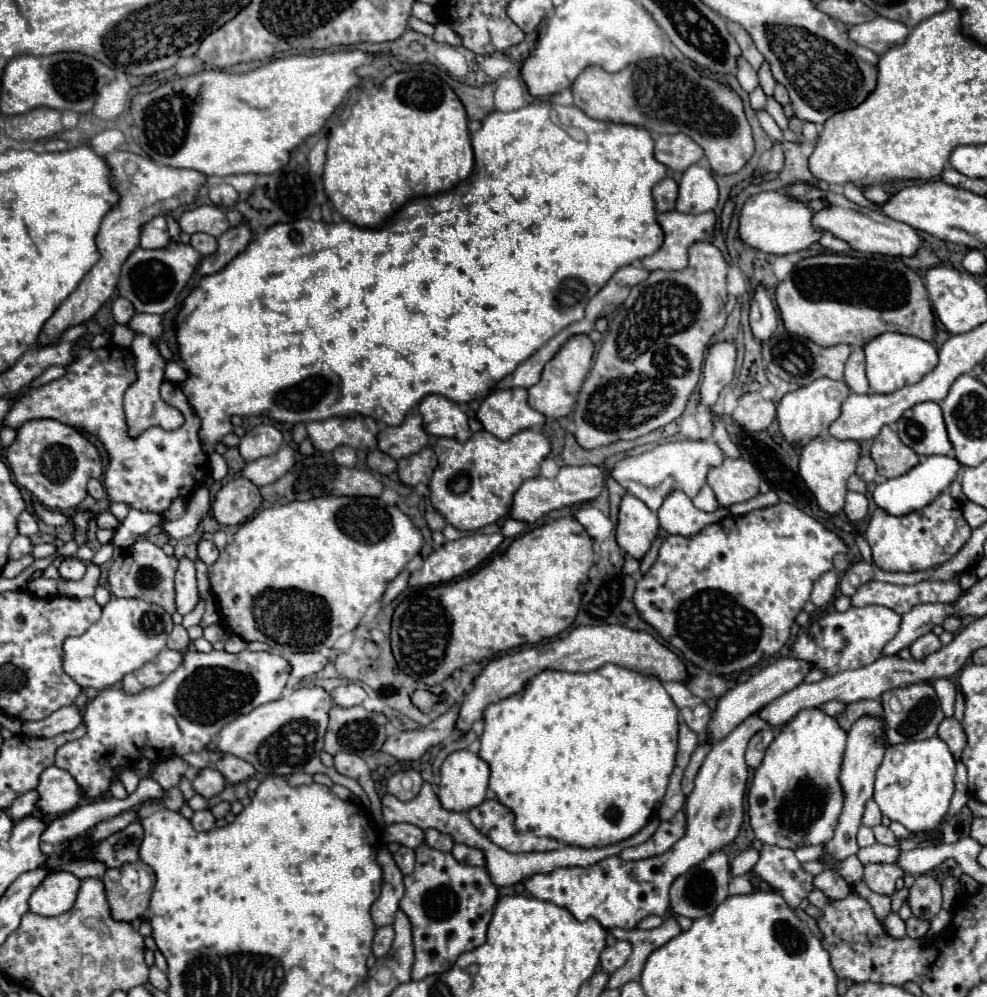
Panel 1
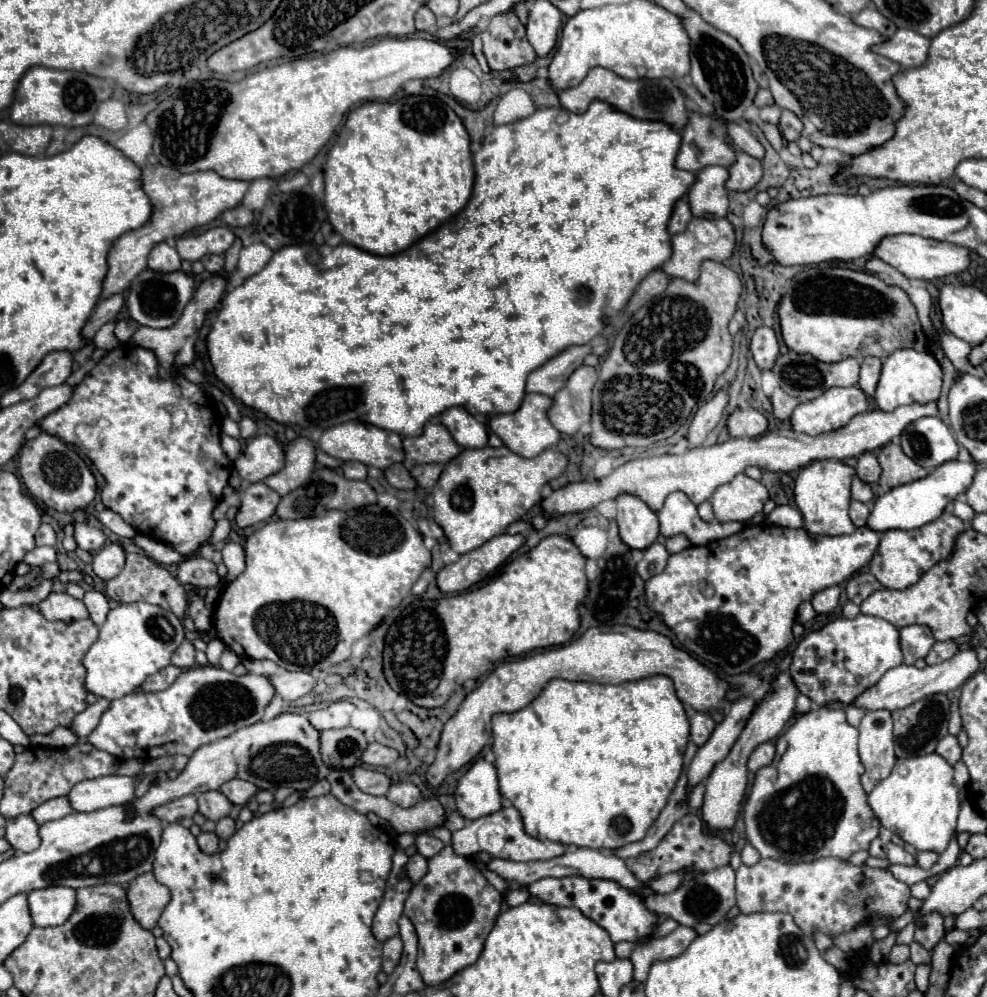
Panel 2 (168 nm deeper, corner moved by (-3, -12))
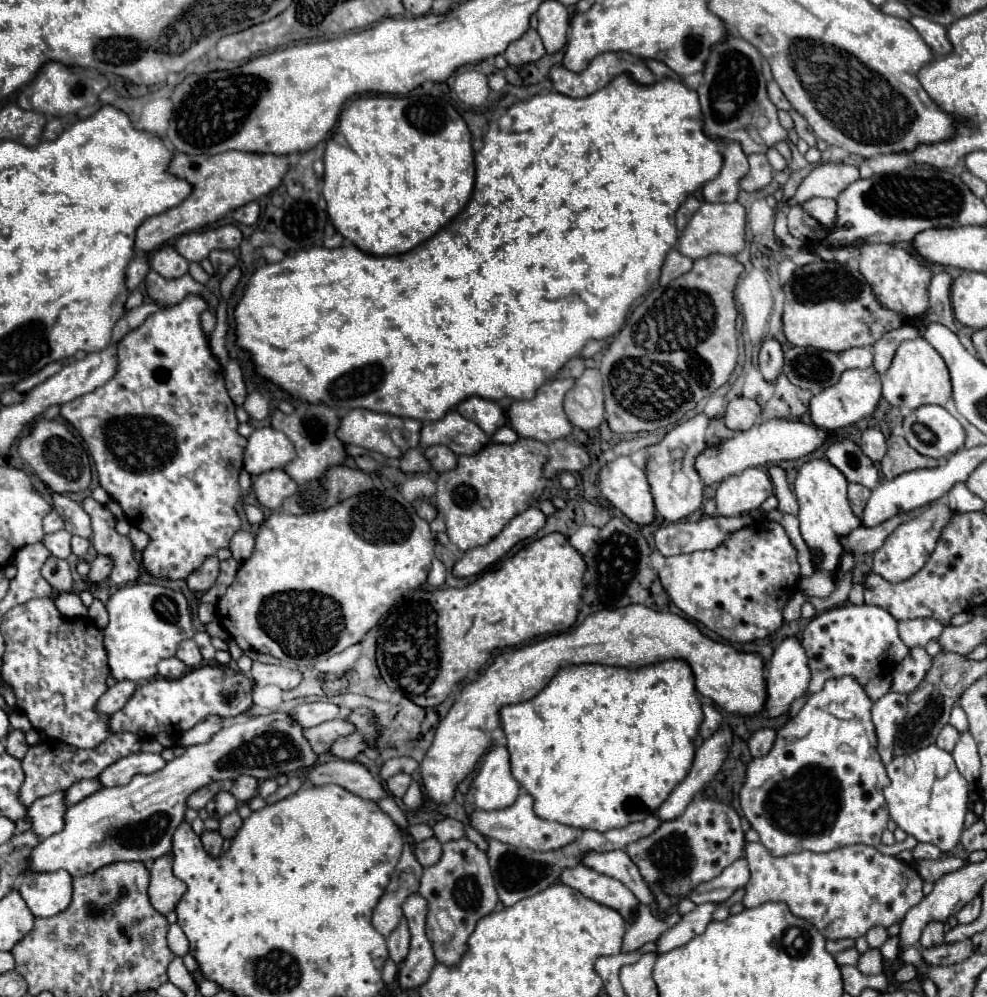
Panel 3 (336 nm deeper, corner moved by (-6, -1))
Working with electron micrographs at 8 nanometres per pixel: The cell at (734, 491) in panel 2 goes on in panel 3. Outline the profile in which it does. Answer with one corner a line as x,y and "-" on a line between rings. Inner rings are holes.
749,467
741,475
727,477
719,483
715,501
717,513
723,517
737,517
759,509
761,503
773,495
773,483
765,469

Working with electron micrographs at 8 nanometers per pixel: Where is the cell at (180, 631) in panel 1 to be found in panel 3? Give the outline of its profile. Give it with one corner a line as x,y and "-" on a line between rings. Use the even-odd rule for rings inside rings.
187,639
187,641
181,641
179,643
179,649
177,649
177,657
189,665
189,667
199,667
203,663
203,657
199,653
199,647
193,639

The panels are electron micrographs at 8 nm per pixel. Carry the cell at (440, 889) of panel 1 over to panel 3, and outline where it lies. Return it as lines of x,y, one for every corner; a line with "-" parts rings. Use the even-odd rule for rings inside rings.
465,837
443,843
441,859
435,865
423,869
423,877
421,877
417,895
421,895
427,901
427,939
433,945
437,963
443,963
443,965
459,963
459,957
463,957
463,953
467,951
467,937
471,937
471,933
475,931
477,921
489,915
499,901
487,855
479,851
-
441,911
445,911
451,921
455,921
453,933
441,927
439,923

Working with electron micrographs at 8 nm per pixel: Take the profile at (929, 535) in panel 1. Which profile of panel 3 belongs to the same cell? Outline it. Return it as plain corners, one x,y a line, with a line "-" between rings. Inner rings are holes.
931,505
927,507
925,511
921,511
919,515
913,515
911,519
903,521
883,543
881,549
875,551
873,555
873,571
877,575
881,575
883,579
891,581
891,583
899,583
899,581
905,581
909,579
911,575
915,575
925,563
927,559
931,557
943,529
947,527
947,523
951,521
953,513
951,509
947,509
947,505

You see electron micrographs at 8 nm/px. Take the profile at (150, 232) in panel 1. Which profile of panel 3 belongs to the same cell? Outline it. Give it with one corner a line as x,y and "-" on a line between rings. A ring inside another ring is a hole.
165,245
161,249
157,249
151,257
151,269
157,271
159,275
163,275
165,279
175,279
187,273
187,259
181,257
171,245

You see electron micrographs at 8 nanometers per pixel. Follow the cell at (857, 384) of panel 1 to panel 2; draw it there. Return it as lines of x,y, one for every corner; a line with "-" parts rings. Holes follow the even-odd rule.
870,356
870,358
864,358
864,360
862,360
858,386
860,386
868,396
874,396
874,390
876,390
878,378
880,378
880,370
882,370
882,360
880,360
880,358

